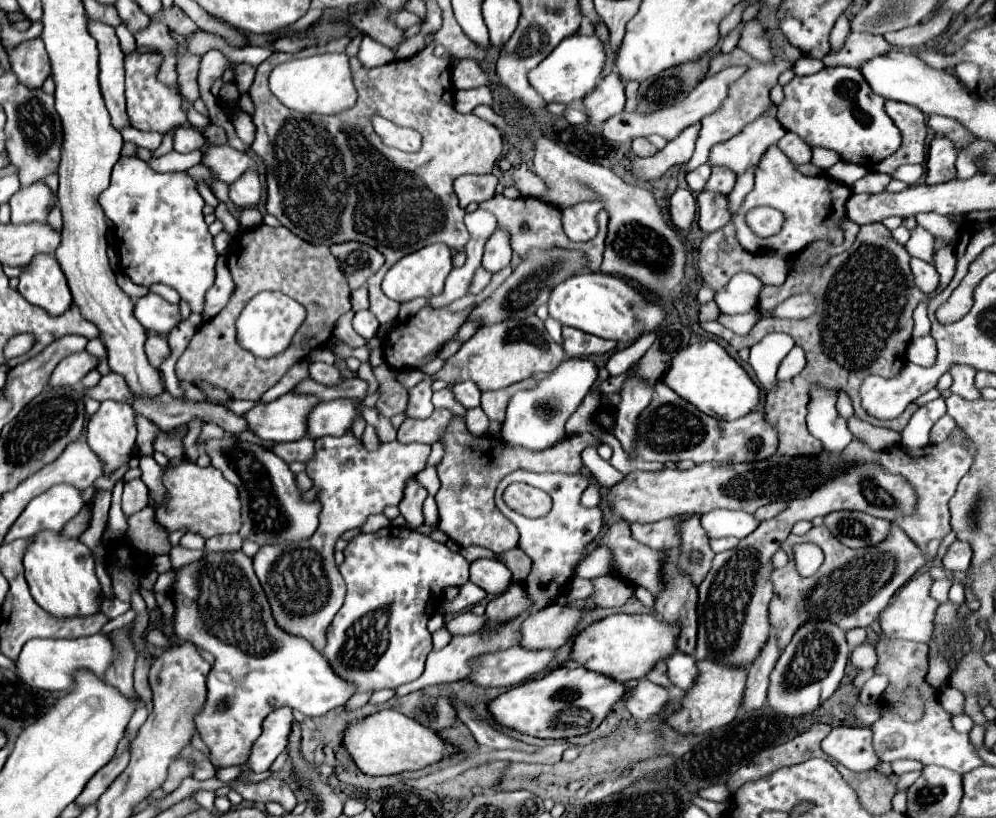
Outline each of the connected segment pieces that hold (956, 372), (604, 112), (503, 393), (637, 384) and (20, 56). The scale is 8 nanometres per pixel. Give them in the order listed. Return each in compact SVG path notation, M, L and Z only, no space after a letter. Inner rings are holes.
M953 364L953 368L949 370L949 374L953 376L953 386L951 386L951 392L953 394L959 394L967 400L975 400L979 398L979 390L975 388L973 384L973 378L975 378L975 372L973 368L965 366L965 364Z
M611 72L603 78L603 82L583 100L585 112L589 116L591 124L601 124L609 120L609 116L621 114L625 110L627 94L625 84L617 72Z
M521 380L505 390L495 390L495 392L483 392L481 394L481 408L483 412L491 418L491 420L499 420L503 422L503 414L505 414L505 406L507 400L517 392L517 390L525 390L525 388L533 388L537 384L537 380Z
M637 364L629 368L631 372L627 374L627 380L623 382L623 388L619 392L621 402L617 404L617 426L615 426L615 436L623 444L625 452L635 458L633 454L633 440L635 440L635 420L641 414L641 410L651 402L653 396L653 384L649 384L643 378L637 378L635 370Z
M41 36L21 42L15 50L9 50L9 62L21 84L27 88L39 88L51 74L49 56Z

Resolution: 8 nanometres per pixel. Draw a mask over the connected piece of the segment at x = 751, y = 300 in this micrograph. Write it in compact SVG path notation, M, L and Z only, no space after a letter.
M739 272L731 282L715 294L721 314L745 314L755 308L761 290L761 280L749 272Z

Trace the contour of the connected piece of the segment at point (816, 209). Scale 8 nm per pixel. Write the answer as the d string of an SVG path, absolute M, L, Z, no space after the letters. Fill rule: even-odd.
M771 146L757 170L755 170L755 188L747 194L747 198L743 200L741 208L735 212L733 216L733 226L737 228L737 240L739 244L751 252L751 254L799 254L803 248L807 248L813 242L825 240L831 242L833 246L843 242L843 220L847 218L847 200L849 200L851 192L845 184L833 180L827 174L821 176L801 176L795 166L791 164L791 160L777 148ZM753 206L771 206L779 212L783 212L785 222L779 234L769 236L765 240L755 238L755 234L747 228L745 224L745 212L751 210Z

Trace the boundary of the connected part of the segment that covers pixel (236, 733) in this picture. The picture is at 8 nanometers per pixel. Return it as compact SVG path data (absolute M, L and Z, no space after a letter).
M243 552L207 554L203 560L177 570L177 582L171 592L175 602L175 634L179 640L189 640L215 656L213 670L207 676L205 708L195 716L195 726L209 748L209 759L215 768L238 766L249 760L249 752L261 734L261 722L269 712L287 706L305 716L323 716L351 698L353 686L333 672L325 656L317 652L313 644L277 628L267 596L253 572L251 558Z

